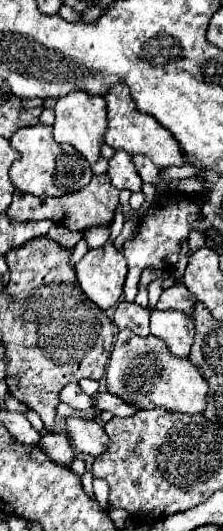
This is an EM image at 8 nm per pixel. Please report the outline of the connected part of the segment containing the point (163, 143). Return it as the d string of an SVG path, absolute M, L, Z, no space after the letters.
M125 83L113 85L103 99L107 101L107 131L103 135L103 141L111 145L113 149L123 149L131 155L147 155L159 169L169 165L185 165L185 157L179 151L179 143L175 143L175 137L159 125L151 115L143 115L135 109L135 101L129 97L129 87Z

